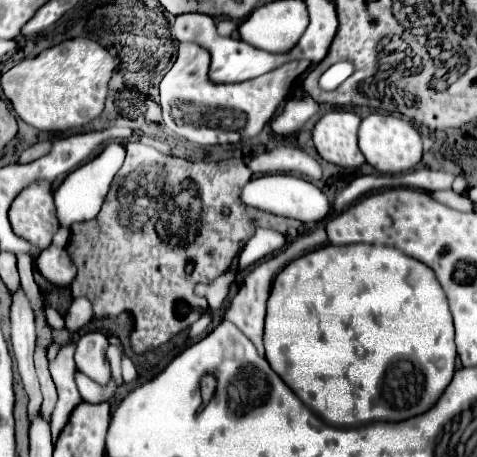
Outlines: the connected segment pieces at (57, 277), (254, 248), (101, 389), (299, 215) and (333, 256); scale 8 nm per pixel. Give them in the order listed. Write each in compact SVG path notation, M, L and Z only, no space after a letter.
M49 246L45 248L37 260L35 260L35 270L53 286L63 286L69 288L77 276L77 268L67 254L65 248Z
M259 228L255 232L255 236L245 244L245 248L239 254L239 270L255 264L257 260L273 254L275 250L279 250L283 244L287 242L287 238L275 230L265 230Z
M77 372L75 374L75 382L77 382L77 388L79 388L81 398L87 400L87 402L107 402L107 400L111 400L115 396L115 392L119 388L113 376L109 378L107 384L99 384L99 382L91 380L89 376Z
M267 174L267 176L261 176L261 178L253 178L243 188L241 200L247 206L267 210L267 212L277 214L277 216L295 218L295 220L301 220L301 222L319 222L331 210L329 198L315 184L311 184L303 178L297 178L297 176L289 176L289 174Z
M329 244L287 264L267 300L263 340L271 368L333 426L401 422L427 412L449 386L457 358L451 312L433 270L397 248L379 244Z

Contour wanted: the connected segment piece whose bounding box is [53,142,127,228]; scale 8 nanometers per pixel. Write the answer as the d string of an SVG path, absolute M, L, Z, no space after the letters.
M111 142L111 144L105 146L105 150L99 156L95 156L93 160L85 162L83 166L79 166L71 174L67 174L67 178L61 182L61 186L53 194L57 218L59 218L61 226L69 228L75 222L87 222L87 220L93 220L99 214L101 204L107 196L107 190L113 182L113 176L119 172L119 168L125 162L125 154L127 152L125 152L125 146L121 142Z

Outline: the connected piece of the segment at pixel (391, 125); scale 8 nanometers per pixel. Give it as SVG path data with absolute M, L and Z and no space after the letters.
M369 114L359 126L359 148L365 160L383 174L399 174L415 168L423 154L423 142L417 128L397 114Z

